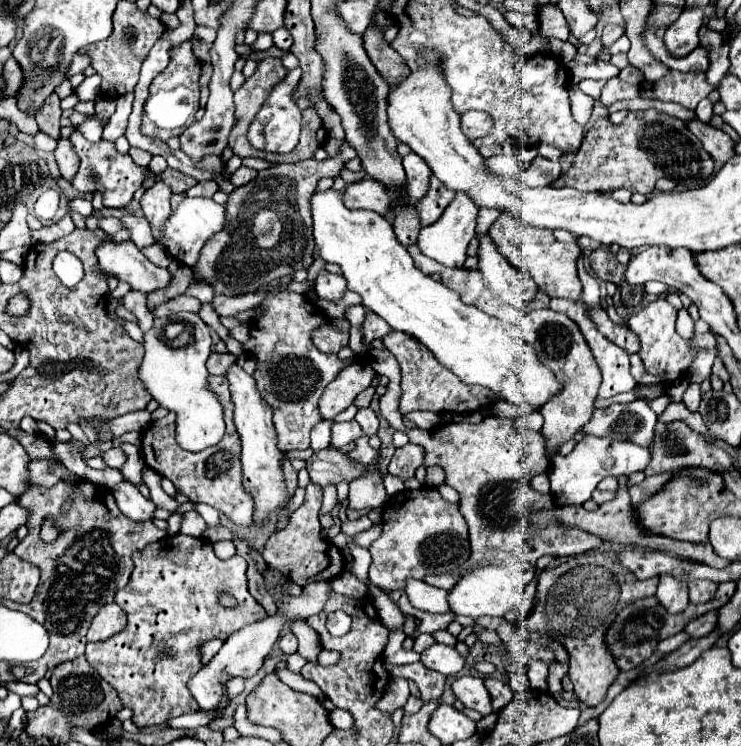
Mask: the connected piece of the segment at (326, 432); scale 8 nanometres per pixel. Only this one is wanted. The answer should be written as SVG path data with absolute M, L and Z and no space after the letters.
M321 420L321 422L311 430L311 448L313 448L313 450L321 450L321 448L325 448L325 446L329 444L331 426L333 426L333 422Z

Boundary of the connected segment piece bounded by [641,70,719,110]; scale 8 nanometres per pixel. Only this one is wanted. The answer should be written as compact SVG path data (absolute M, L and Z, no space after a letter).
M669 70L659 80L645 80L641 86L641 94L645 98L655 98L663 102L677 102L685 108L695 110L697 102L707 98L709 92L717 90L719 86L709 84L703 80L701 72L675 72Z

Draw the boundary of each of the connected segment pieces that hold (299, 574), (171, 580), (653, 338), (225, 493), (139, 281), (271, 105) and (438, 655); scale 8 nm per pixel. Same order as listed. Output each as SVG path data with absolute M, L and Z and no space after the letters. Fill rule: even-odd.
M309 482L305 502L293 512L287 528L281 530L277 536L273 534L273 538L267 540L267 546L263 550L263 558L268 565L278 570L279 566L289 566L289 579L301 587L329 567L331 559L327 552L331 552L335 548L333 544L325 542L321 538L321 524L319 524L321 500L323 500L323 488L319 484Z
M185 534L165 536L145 546L143 550L133 552L131 558L135 566L131 580L127 582L125 588L121 588L115 594L115 602L127 614L127 626L113 638L107 638L105 642L89 642L85 654L89 658L89 664L101 674L101 678L105 678L117 690L121 704L133 710L131 720L139 728L145 728L153 724L165 724L169 716L197 712L199 706L197 702L193 702L187 682L201 668L199 648L207 640L213 638L227 640L229 634L245 628L247 624L263 620L265 610L247 590L247 578L245 578L247 562L237 554L229 560L219 560L205 538L193 538ZM221 592L233 594L237 598L237 608L233 610L221 608L217 604Z
M657 300L657 302L649 302L643 308L639 308L637 312L631 314L629 318L629 328L641 338L641 360L645 364L645 368L649 372L659 374L665 380L665 386L679 380L681 376L687 374L693 356L699 348L715 348L715 334L707 332L707 334L695 334L695 338L691 342L683 340L677 332L675 332L675 320L677 320L677 310L667 302L667 300Z
M211 376L209 378L209 390L217 394L221 406L223 406L223 414L225 414L225 436L223 440L213 446L207 448L203 452L185 452L177 442L175 442L175 414L169 412L165 418L151 422L143 436L141 436L141 452L143 452L143 460L147 466L151 466L153 470L157 470L161 476L169 478L177 492L185 494L191 502L205 502L213 508L217 508L219 512L223 512L227 518L231 518L237 526L251 526L253 522L253 502L249 502L249 494L245 494L243 486L241 486L241 442L239 442L239 434L235 430L233 424L233 402L231 402L231 394L229 394L229 382L225 376Z
M103 242L97 248L97 258L107 272L119 280L127 280L127 284L139 292L147 294L171 284L169 270L151 264L133 242Z
M293 68L269 92L267 100L263 102L261 110L257 112L255 120L251 122L251 126L247 130L247 140L249 140L249 144L255 150L267 150L267 152L277 152L277 154L287 154L287 152L291 152L297 146L297 142L299 142L299 130L301 130L301 110L293 102L291 94L293 94L293 88L299 84L299 78L301 78L301 68Z
M433 644L421 652L421 664L439 674L457 674L465 666L465 658L445 644Z

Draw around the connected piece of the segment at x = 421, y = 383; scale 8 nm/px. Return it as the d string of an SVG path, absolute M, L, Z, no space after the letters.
M391 330L387 336L383 336L383 344L393 356L397 358L401 366L401 388L403 396L399 402L401 414L413 412L413 410L429 410L429 412L455 412L455 414L471 414L479 408L489 406L497 396L491 390L485 390L483 386L467 386L463 384L453 372L443 370L443 366L429 354L427 346L421 346L415 338L409 338L405 332Z

